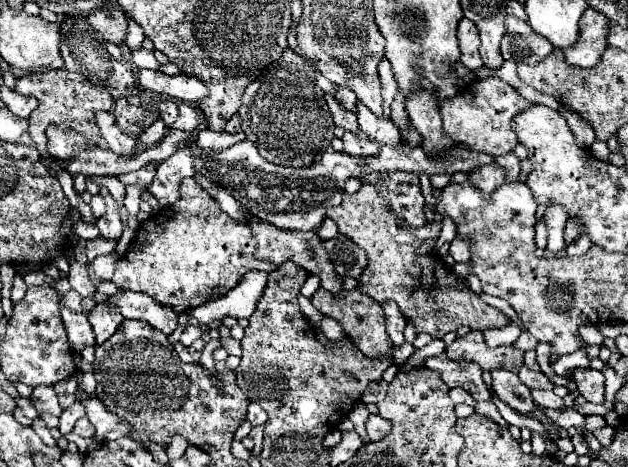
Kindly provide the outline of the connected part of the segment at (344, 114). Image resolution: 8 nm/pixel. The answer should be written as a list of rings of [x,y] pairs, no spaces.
[[[326,95],[326,101],[328,101],[328,107],[332,111],[332,117],[334,117],[334,123],[336,127],[342,127],[344,131],[352,131],[352,133],[358,133],[360,131],[360,125],[358,125],[358,119],[352,111],[348,109],[342,109],[340,103],[332,97],[332,95]]]

